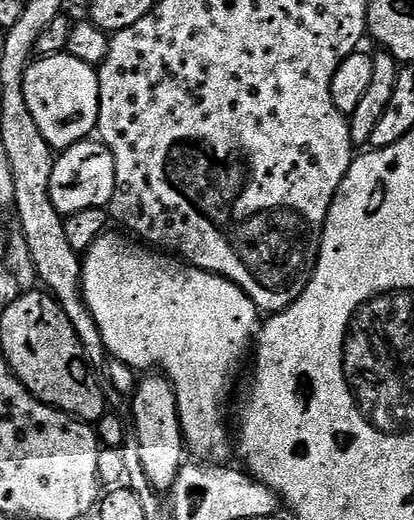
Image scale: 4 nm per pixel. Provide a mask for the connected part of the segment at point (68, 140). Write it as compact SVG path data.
M65 52L49 58L37 57L24 73L24 91L26 108L30 108L38 129L42 136L46 136L46 144L50 144L53 151L68 150L96 130L100 111L100 76L73 54Z

